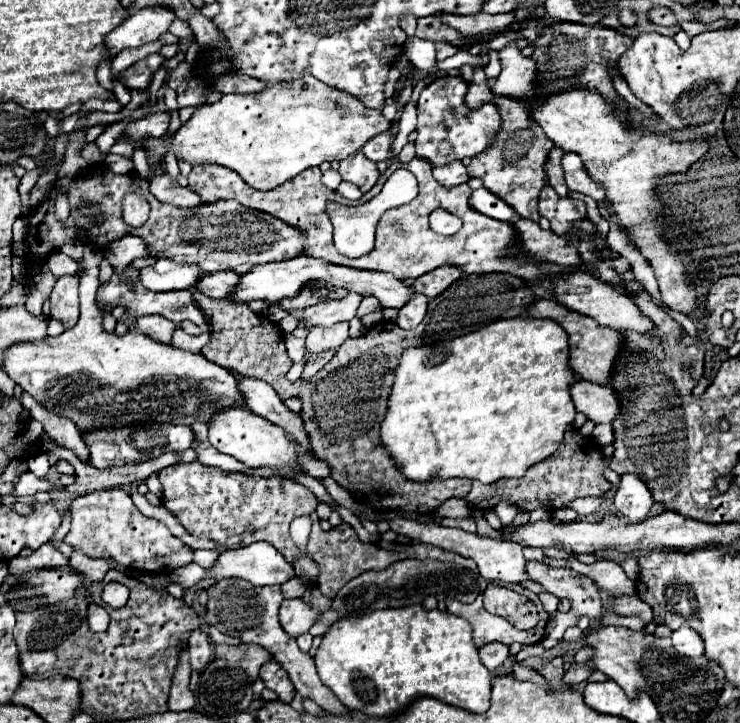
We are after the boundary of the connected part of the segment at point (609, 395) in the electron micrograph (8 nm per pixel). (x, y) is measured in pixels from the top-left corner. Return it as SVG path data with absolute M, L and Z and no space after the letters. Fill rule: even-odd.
M579 380L571 384L571 400L577 412L585 414L595 424L611 424L619 416L619 402L609 386Z

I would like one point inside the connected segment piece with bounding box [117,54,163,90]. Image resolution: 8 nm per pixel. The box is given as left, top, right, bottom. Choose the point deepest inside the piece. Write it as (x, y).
(139, 75)

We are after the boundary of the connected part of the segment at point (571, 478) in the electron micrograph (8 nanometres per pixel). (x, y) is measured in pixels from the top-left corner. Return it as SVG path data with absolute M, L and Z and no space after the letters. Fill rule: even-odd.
M569 428L565 432L565 440L561 444L561 448L557 448L557 452L535 464L533 468L529 468L529 472L523 478L517 480L497 480L489 486L485 484L477 484L473 482L471 492L465 496L465 500L481 510L489 510L495 508L501 500L511 500L511 504L515 504L521 510L533 512L537 508L561 508L563 504L567 504L573 498L585 498L585 496L603 496L609 492L611 484L609 480L605 480L603 470L609 466L607 460L601 458L601 452L595 448L595 444L587 442L575 428Z

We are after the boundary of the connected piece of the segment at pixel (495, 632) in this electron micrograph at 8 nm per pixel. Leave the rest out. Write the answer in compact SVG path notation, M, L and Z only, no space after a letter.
M473 602L463 608L463 618L473 626L473 642L477 648L483 648L485 644L491 642L503 642L503 644L537 644L543 640L543 630L547 624L549 614L539 606L541 614L541 624L537 624L533 630L517 630L513 624L509 624L503 618L497 618L489 614L483 608L483 602Z

